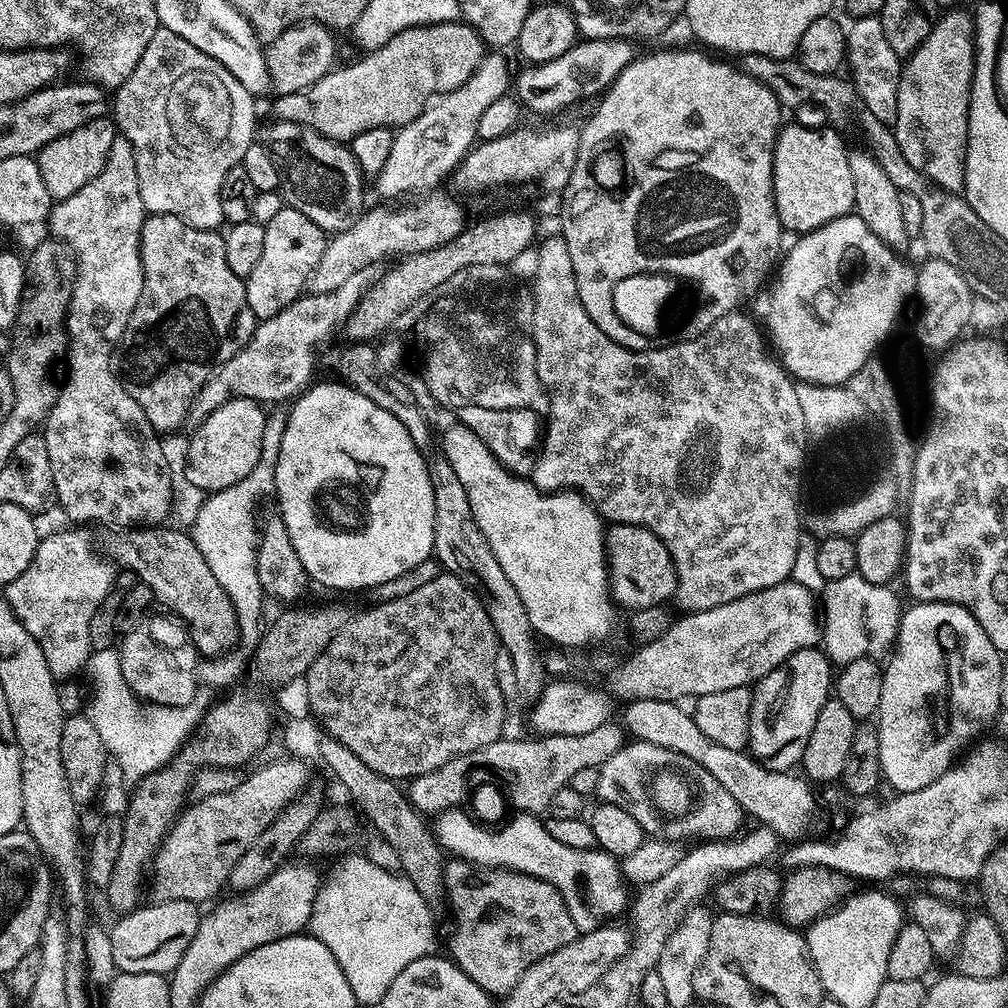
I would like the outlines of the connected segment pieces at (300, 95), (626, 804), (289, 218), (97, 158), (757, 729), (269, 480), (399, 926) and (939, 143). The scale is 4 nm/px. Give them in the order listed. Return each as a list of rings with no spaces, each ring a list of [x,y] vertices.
[[[463,22],[450,24],[423,24],[421,28],[402,30],[402,34],[394,34],[386,46],[376,48],[372,52],[364,52],[361,60],[348,64],[345,68],[333,67],[314,86],[301,92],[276,96],[276,120],[285,120],[312,128],[331,140],[350,142],[358,134],[375,128],[399,130],[404,124],[422,114],[423,107],[434,94],[452,91],[466,82],[474,74],[486,55],[486,45],[480,35],[470,25]]]
[[[633,739],[618,749],[614,758],[600,765],[598,771],[600,777],[595,795],[600,796],[599,799],[605,804],[622,806],[622,810],[632,815],[649,837],[673,842],[711,842],[735,837],[745,827],[746,813],[734,800],[730,790],[726,790],[726,786],[722,786],[722,782],[718,782],[718,778],[706,770],[706,766],[700,766],[694,762],[694,758],[686,758],[686,754],[678,754],[678,750],[668,750],[666,746],[654,746],[645,740]]]
[[[287,206],[264,225],[264,233],[266,243],[262,246],[262,258],[258,258],[258,266],[254,266],[253,272],[244,280],[246,302],[250,302],[250,310],[254,310],[257,321],[274,318],[274,314],[286,310],[286,306],[305,295],[317,273],[316,267],[326,243],[326,234],[313,220]]]
[[[102,115],[78,126],[76,130],[62,134],[62,138],[54,138],[35,153],[38,174],[42,174],[42,183],[52,195],[53,201],[65,200],[78,194],[78,190],[82,190],[90,178],[98,178],[98,174],[102,174],[102,166],[106,166],[110,146],[114,146],[117,134],[115,123],[107,115]]]
[[[819,647],[798,650],[790,654],[788,661],[770,670],[770,674],[757,680],[752,688],[747,751],[755,756],[765,768],[775,772],[792,772],[800,763],[802,754],[806,750],[806,742],[810,742],[810,734],[814,730],[814,718],[818,718],[818,710],[826,706],[833,688],[833,665]]]
[[[280,410],[269,411],[264,417],[264,429],[262,430],[264,441],[262,442],[260,464],[254,466],[254,470],[250,470],[250,474],[246,474],[246,478],[242,478],[242,482],[234,482],[234,486],[226,486],[226,490],[218,490],[205,495],[201,499],[204,501],[201,502],[196,517],[192,520],[192,528],[190,527],[192,540],[198,546],[198,550],[202,550],[206,562],[210,562],[210,570],[214,570],[214,578],[218,578],[218,582],[222,582],[222,590],[226,590],[226,594],[234,606],[239,647],[249,648],[249,650],[255,649],[260,643],[262,635],[260,619],[264,616],[264,603],[266,603],[262,582],[258,582],[258,566],[256,565],[256,547],[260,544],[262,535],[258,524],[256,528],[256,503],[263,496],[271,497],[275,493],[278,450],[282,446],[282,434],[286,430],[286,422],[288,421],[287,411],[276,411]]]
[[[363,854],[354,855],[337,859],[328,880],[326,876],[321,883],[312,907],[310,932],[334,954],[338,966],[342,966],[342,974],[346,974],[346,982],[350,982],[350,990],[354,990],[357,1005],[370,1006],[384,997],[386,990],[390,990],[390,982],[394,982],[410,962],[418,962],[418,958],[437,951],[436,924],[432,921],[433,909],[403,874],[382,870],[382,866],[374,866]]]
[[[948,12],[941,20],[937,19],[932,26],[932,33],[913,51],[912,55],[907,57],[906,63],[900,69],[900,81],[898,82],[898,110],[894,121],[894,131],[896,141],[906,154],[906,158],[915,163],[916,167],[932,181],[933,185],[949,190],[960,190],[964,187],[964,159],[968,153],[968,107],[970,106],[970,90],[972,89],[972,75],[976,65],[976,50],[974,47],[974,20],[971,15],[964,12]]]

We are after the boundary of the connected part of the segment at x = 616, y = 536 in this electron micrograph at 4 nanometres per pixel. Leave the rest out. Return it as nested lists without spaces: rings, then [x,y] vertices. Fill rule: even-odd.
[[[612,524],[604,538],[610,596],[627,610],[667,605],[676,594],[676,567],[662,542],[641,524]]]

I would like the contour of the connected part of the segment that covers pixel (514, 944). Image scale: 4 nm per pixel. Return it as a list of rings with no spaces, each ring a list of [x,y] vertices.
[[[452,858],[444,865],[444,884],[447,897],[452,898],[452,908],[456,911],[456,937],[449,942],[447,949],[450,959],[493,997],[507,996],[521,974],[530,970],[534,962],[546,958],[546,954],[554,954],[554,950],[577,938],[576,927],[570,918],[570,910],[566,910],[562,894],[550,882],[542,882],[542,878],[503,868],[482,868],[466,860]]]

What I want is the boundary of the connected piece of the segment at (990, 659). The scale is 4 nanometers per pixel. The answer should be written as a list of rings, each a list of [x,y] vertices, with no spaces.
[[[923,602],[911,606],[913,608],[903,609],[895,645],[883,665],[882,698],[878,713],[880,770],[886,784],[896,788],[892,790],[897,793],[930,786],[934,778],[946,774],[957,757],[981,735],[979,732],[991,720],[993,723],[999,717],[1002,666],[1005,663],[1002,654],[994,642],[986,638],[986,630],[978,626],[969,609],[957,604]]]

